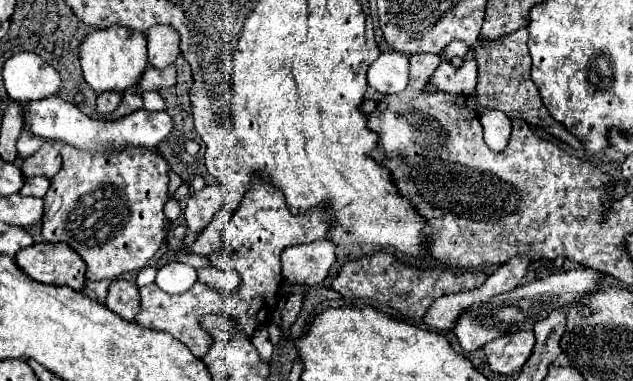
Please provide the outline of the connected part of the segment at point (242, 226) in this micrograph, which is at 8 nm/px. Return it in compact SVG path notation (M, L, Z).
M256 177L252 179L240 207L234 211L222 233L224 244L230 249L220 249L208 257L212 267L224 271L236 271L242 279L240 287L234 293L222 293L202 281L196 281L186 293L168 295L156 283L150 283L140 289L142 309L136 315L136 323L146 329L166 331L174 335L198 359L202 359L204 353L208 353L208 347L212 343L212 337L200 325L200 319L208 313L228 317L242 335L252 337L252 333L258 327L266 325L272 319L272 313L276 311L276 305L280 301L278 293L282 289L282 269L280 269L282 251L298 243L328 239L330 227L332 227L332 217L328 213L328 207L324 207L324 203L316 205L314 209L308 209L302 215L292 215L286 205L284 193L278 187L274 187L268 179Z

